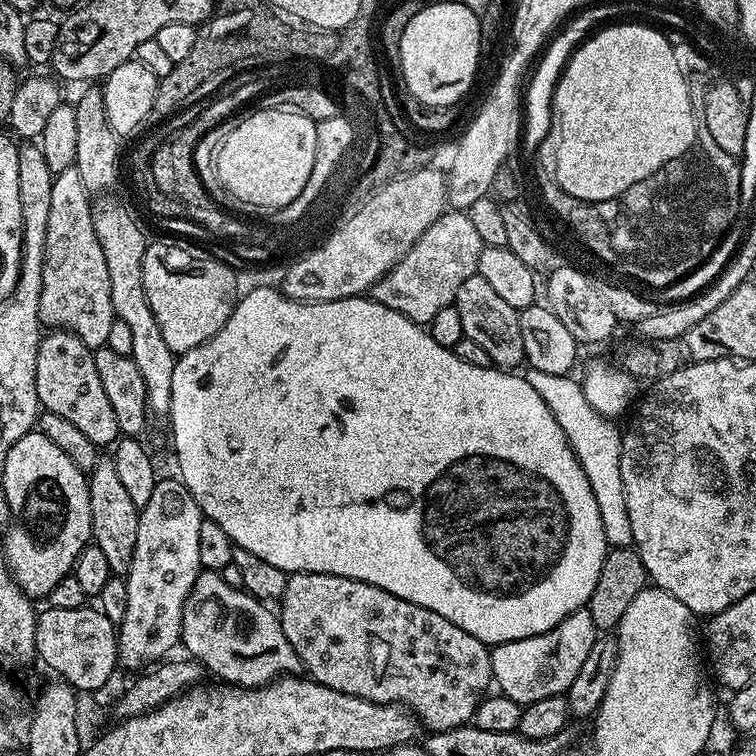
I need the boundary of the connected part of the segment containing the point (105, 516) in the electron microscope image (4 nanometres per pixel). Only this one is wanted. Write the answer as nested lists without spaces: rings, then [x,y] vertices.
[[[111,458],[97,459],[92,471],[87,473],[88,493],[90,494],[90,522],[92,523],[91,543],[106,554],[106,562],[110,562],[110,570],[114,574],[126,574],[130,570],[130,562],[134,558],[134,546],[138,546],[138,518],[140,509],[134,506],[122,481],[118,479],[118,473]]]

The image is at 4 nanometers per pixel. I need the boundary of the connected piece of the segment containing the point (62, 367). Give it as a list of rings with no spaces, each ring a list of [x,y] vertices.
[[[52,330],[41,335],[36,367],[36,393],[43,411],[66,418],[75,428],[82,430],[82,434],[86,434],[90,442],[98,446],[112,446],[121,439],[122,433],[118,418],[114,418],[114,410],[106,399],[106,390],[102,390],[102,381],[98,379],[98,369],[94,367],[92,354],[93,349],[86,347],[75,332]]]

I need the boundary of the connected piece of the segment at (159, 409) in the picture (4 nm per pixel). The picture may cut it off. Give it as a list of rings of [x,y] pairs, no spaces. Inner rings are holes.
[[[104,200],[100,204],[99,201],[92,209],[92,217],[94,234],[98,234],[102,254],[106,254],[106,270],[110,270],[110,302],[114,302],[116,319],[126,322],[131,331],[131,358],[146,386],[149,413],[153,417],[167,417],[172,397],[170,386],[174,383],[174,366],[178,356],[170,350],[170,346],[166,346],[166,338],[162,338],[162,329],[154,318],[154,310],[150,310],[150,302],[146,302],[146,290],[142,286],[142,258],[149,241],[144,240],[139,222],[124,204],[115,204],[112,200]]]

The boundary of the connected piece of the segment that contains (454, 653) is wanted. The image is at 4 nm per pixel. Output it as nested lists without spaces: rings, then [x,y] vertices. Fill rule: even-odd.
[[[321,572],[291,573],[284,597],[278,602],[278,615],[282,634],[286,634],[303,671],[311,679],[322,686],[330,686],[330,690],[354,694],[354,698],[399,704],[417,717],[423,727],[425,724],[429,733],[465,727],[494,684],[489,645],[474,638],[474,634],[466,634],[462,626],[446,622],[442,614],[406,602],[406,598],[398,598],[370,582]]]

